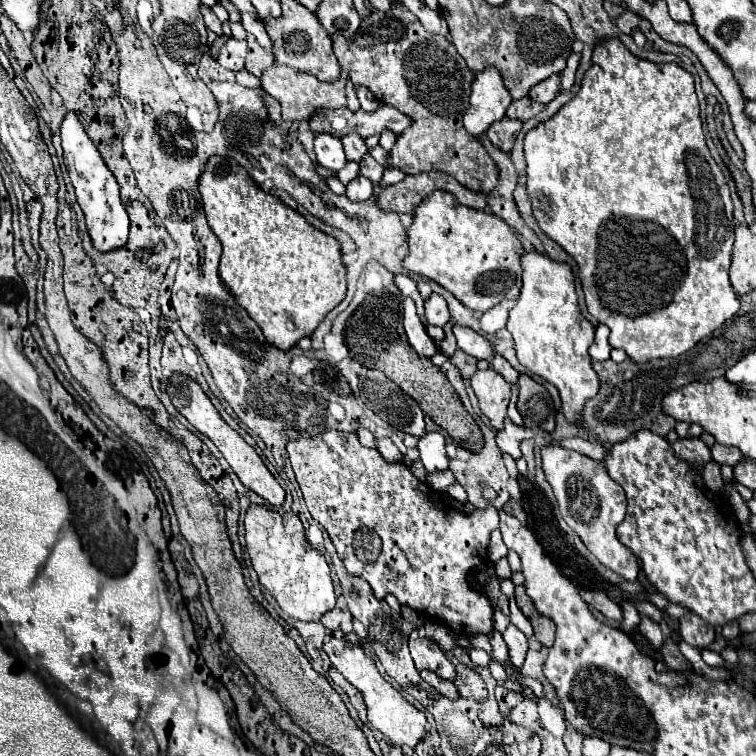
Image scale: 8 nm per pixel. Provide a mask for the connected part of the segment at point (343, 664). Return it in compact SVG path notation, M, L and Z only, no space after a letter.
M328 638L322 648L328 654L328 658L332 660L332 666L338 668L340 674L352 686L356 686L362 692L366 708L368 708L368 720L370 720L370 724L376 730L380 730L384 734L384 738L392 746L400 746L400 748L402 746L410 746L410 748L414 748L422 740L422 736L426 734L426 716L424 716L424 712L420 712L418 708L414 708L392 684L388 684L380 676L374 660L364 654L362 646L350 644L344 638Z

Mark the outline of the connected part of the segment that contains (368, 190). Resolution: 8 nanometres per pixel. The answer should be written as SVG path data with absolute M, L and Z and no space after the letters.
M364 176L354 178L354 180L346 186L346 196L348 196L350 200L368 200L368 198L372 198L372 194L374 194L372 182L370 182L368 178L364 178Z

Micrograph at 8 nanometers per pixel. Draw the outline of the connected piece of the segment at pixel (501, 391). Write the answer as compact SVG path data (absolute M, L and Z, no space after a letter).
M488 368L488 370L478 370L470 378L470 386L478 398L480 410L488 416L490 424L496 430L502 430L506 408L510 402L510 384L498 372Z

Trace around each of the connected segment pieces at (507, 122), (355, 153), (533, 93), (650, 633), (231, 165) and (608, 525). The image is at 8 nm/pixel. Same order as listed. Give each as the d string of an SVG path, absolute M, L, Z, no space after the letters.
M502 118L498 122L494 122L490 128L488 128L488 138L494 146L498 146L500 150L504 152L510 152L512 146L514 146L514 140L516 140L516 134L520 132L522 128L522 122L520 120L510 120L510 118Z
M346 134L346 136L342 138L342 144L344 144L346 158L348 158L348 160L354 160L354 162L360 162L360 158L364 158L364 154L368 152L364 140L362 140L358 134Z
M552 76L540 84L536 84L532 90L530 90L530 98L534 102L540 102L540 104L548 104L554 100L554 96L558 94L560 90L560 76Z
M642 616L642 620L640 620L640 632L650 640L650 644L652 644L654 648L660 648L660 646L662 646L662 640L664 640L662 630L660 630L660 626L658 626L654 620L650 620L648 616Z
M212 156L208 160L200 176L200 194L208 224L224 248L218 270L220 280L250 318L260 324L268 342L276 344L280 350L294 348L302 338L308 338L326 314L346 296L346 268L342 264L340 244L332 236L308 224L304 216L280 202L276 196L262 192L248 172L232 158Z
M562 446L542 448L542 468L546 480L554 488L554 496L560 504L562 518L582 538L586 548L610 570L626 580L636 580L640 572L638 558L616 538L616 526L626 514L626 494L618 482L614 482L604 466L580 452L566 450Z

